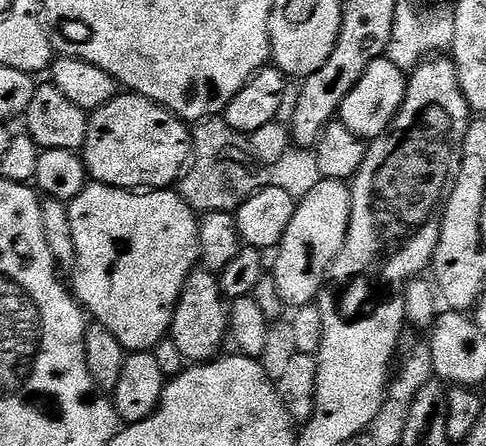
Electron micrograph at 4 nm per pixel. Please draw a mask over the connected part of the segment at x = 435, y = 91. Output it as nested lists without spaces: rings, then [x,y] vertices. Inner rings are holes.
[[[436,55],[431,59],[425,60],[423,63],[411,70],[410,76],[407,78],[407,89],[405,91],[405,99],[401,105],[401,109],[397,112],[396,118],[387,129],[387,132],[381,134],[368,145],[368,153],[364,156],[364,162],[355,177],[350,182],[352,191],[352,210],[350,211],[350,223],[348,224],[348,238],[342,247],[342,251],[346,251],[346,259],[356,257],[358,261],[374,261],[376,257],[390,257],[388,261],[388,273],[392,273],[390,277],[394,279],[402,279],[411,281],[419,278],[420,273],[429,268],[432,263],[432,256],[436,254],[436,248],[440,242],[440,228],[444,222],[444,207],[448,200],[448,196],[454,191],[456,180],[460,174],[460,168],[464,162],[464,140],[468,134],[468,126],[470,124],[470,110],[466,99],[460,90],[458,83],[458,75],[456,74],[456,63],[444,55]]]

